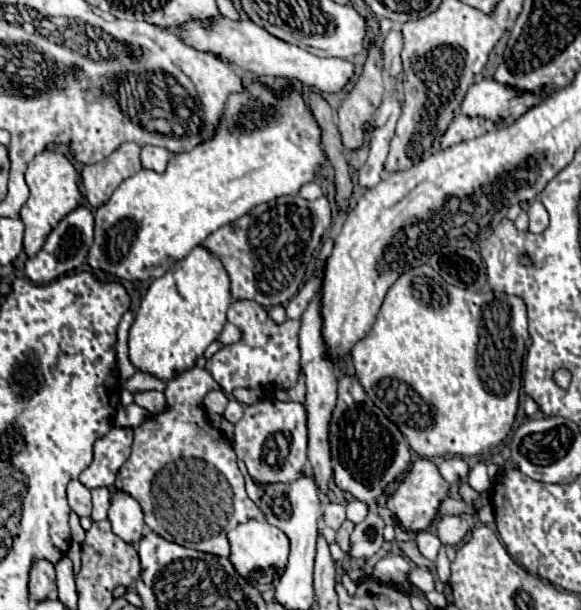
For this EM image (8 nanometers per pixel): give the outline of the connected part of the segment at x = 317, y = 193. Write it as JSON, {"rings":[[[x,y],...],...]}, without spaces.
{"rings":[[[310,182],[306,185],[303,185],[301,189],[299,189],[299,193],[297,193],[299,197],[303,197],[303,199],[317,199],[317,197],[321,197],[321,187],[319,187],[315,182]]]}

